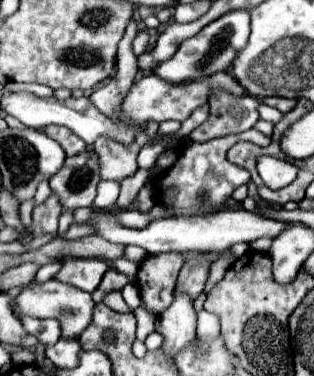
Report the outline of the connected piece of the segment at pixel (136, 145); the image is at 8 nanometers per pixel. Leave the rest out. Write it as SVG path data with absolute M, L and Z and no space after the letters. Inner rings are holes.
M138 129L138 139L132 145L120 145L108 137L98 137L94 141L94 151L100 155L102 179L122 181L126 177L132 177L138 171L136 165L138 151L142 149L142 145L152 141L154 139L148 139L142 129Z

